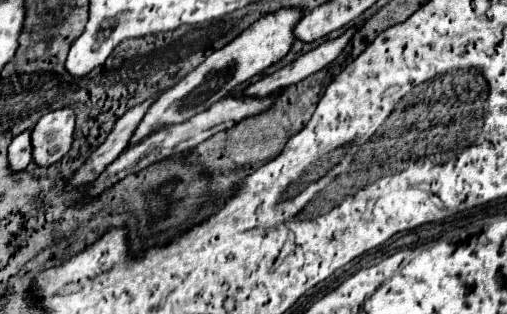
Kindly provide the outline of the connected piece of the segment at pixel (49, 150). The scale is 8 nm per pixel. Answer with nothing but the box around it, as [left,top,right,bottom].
[32,108,74,166]

